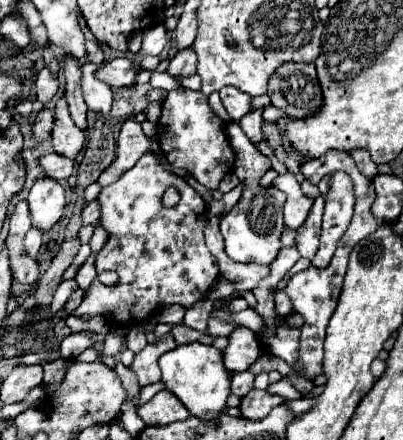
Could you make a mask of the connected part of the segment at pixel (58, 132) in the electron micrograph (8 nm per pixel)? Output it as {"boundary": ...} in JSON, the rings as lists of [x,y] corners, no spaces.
{"boundary":[[[60,96],[54,108],[54,128],[52,128],[54,150],[74,160],[76,154],[84,148],[84,140],[86,140],[84,132],[72,122],[66,96]]]}

